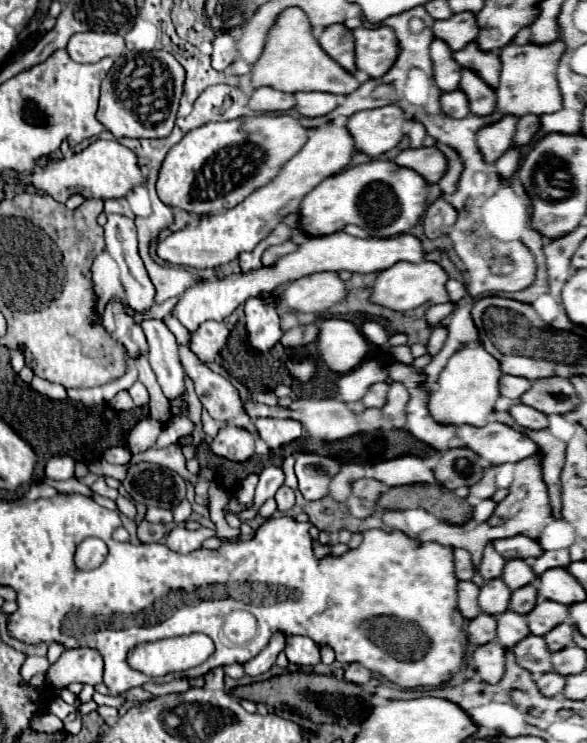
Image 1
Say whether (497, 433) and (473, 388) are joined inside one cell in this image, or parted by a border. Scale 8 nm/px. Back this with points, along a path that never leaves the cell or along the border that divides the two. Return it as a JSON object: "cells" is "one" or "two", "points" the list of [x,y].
{"cells":"two","points":[[457,425],[471,424],[472,426],[482,427],[488,424],[488,422],[495,421]]}

